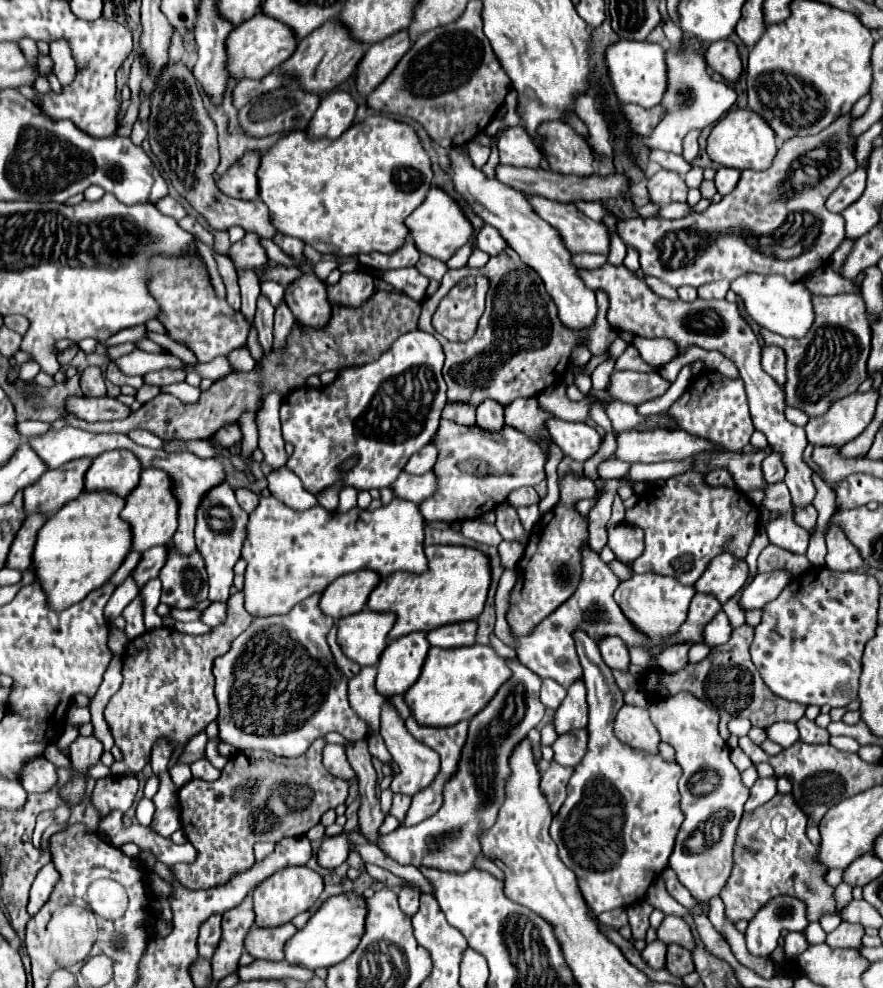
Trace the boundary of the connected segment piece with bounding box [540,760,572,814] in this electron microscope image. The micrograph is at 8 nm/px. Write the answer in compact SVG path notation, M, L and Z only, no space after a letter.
M550 762L548 770L542 772L542 780L540 780L540 790L544 794L544 798L548 800L552 812L556 814L566 798L566 782L572 774L572 768L562 766L558 762Z

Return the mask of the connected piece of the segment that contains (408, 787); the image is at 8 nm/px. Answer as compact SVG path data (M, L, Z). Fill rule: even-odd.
M384 704L382 706L382 720L380 720L380 734L386 742L386 748L394 760L394 764L398 764L400 774L392 778L390 790L392 794L406 794L406 796L414 796L418 792L422 792L426 786L430 786L434 782L434 778L440 772L440 758L434 750L428 750L428 746L420 744L412 734L408 734L404 722L398 718L398 714L394 712L392 706Z

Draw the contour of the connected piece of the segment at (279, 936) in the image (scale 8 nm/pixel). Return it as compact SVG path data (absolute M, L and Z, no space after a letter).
M292 922L276 928L258 928L254 926L248 934L248 940L244 942L244 948L250 956L260 960L284 960L284 944L292 934L296 932L296 926Z

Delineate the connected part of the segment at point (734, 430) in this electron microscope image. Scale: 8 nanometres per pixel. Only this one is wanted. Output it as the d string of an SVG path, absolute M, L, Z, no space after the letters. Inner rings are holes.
M704 372L694 378L688 390L680 396L680 400L672 404L672 410L668 410L668 414L676 418L678 428L718 442L720 446L724 446L724 450L730 452L740 452L750 442L750 436L754 432L744 384L740 382L740 378L728 380L718 372Z

